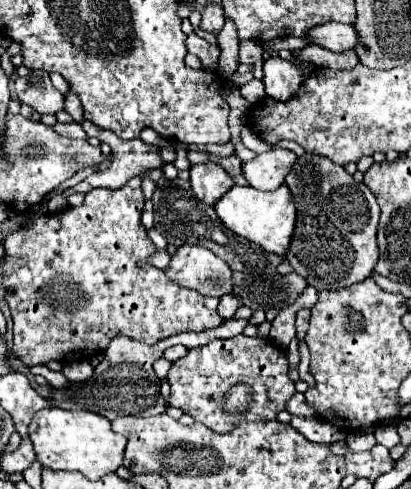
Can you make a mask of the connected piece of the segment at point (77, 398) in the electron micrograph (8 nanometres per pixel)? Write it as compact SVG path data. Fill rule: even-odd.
M228 319L220 327L204 331L204 333L182 333L168 339L162 339L160 345L142 345L140 341L130 341L128 337L116 337L110 343L110 349L104 351L104 361L94 369L94 375L86 379L84 383L78 383L78 389L74 391L62 391L52 389L52 395L48 397L52 401L52 407L70 409L70 411L92 411L98 413L110 421L114 421L118 415L132 415L132 417L146 417L146 415L160 415L166 411L166 399L160 393L160 379L156 377L152 363L164 355L164 351L172 345L181 344L187 349L208 345L214 339L228 339L234 335L240 335L248 321L244 319Z

